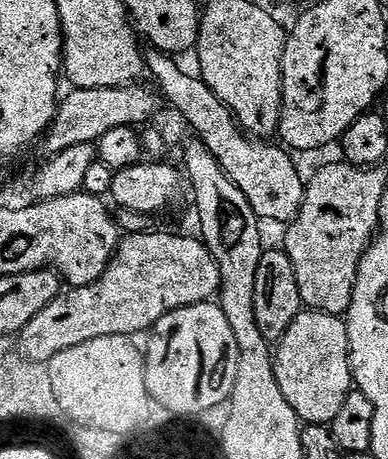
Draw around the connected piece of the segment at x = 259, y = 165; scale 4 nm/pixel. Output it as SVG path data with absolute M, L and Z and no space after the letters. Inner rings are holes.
M157 50L147 51L144 56L145 71L154 75L153 83L164 97L165 103L167 100L169 107L185 118L189 131L204 142L208 150L212 150L212 158L220 162L224 174L228 174L228 178L236 182L240 194L248 198L248 206L252 206L259 221L275 220L281 226L291 224L300 214L306 193L304 176L302 180L294 165L295 157L277 143L270 144L274 142L243 132L234 119L234 113L228 110L228 106L224 106L224 102L220 102L220 98L216 98L214 91L197 75L189 76L184 69L178 68L174 60L177 59L173 55Z

